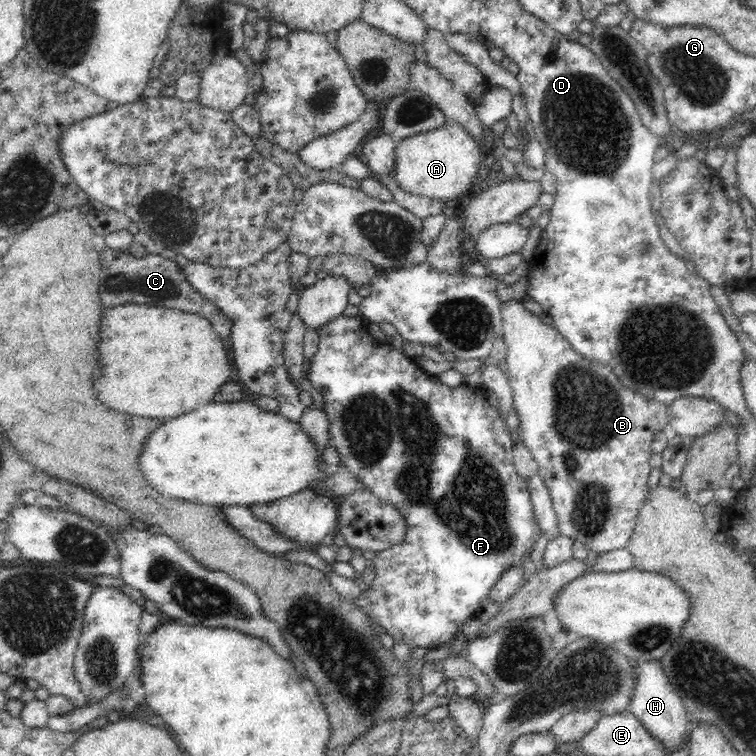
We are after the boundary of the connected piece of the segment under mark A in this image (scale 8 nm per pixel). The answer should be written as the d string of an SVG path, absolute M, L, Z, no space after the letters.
M446 122L434 130L428 130L408 136L397 143L395 148L394 180L406 193L425 196L446 203L468 194L487 166L485 161L487 151L482 149L465 128L457 122Z

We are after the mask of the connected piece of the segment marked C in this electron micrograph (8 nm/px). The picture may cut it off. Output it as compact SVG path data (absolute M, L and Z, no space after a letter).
M104 248L99 252L101 277L99 280L99 300L104 309L114 308L120 304L145 304L162 308L175 308L182 312L197 314L210 321L214 332L220 338L230 335L232 321L212 302L204 298L186 280L183 267L178 266L171 254L149 254L145 258L134 258L127 251Z

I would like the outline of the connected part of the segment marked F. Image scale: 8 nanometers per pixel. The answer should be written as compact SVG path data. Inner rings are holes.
M343 314L334 317L319 331L319 343L316 354L312 356L310 375L307 376L312 388L322 394L324 400L323 411L329 418L329 435L332 445L337 449L344 467L356 475L364 489L371 490L380 500L395 506L407 522L407 533L401 543L386 550L377 551L369 565L374 569L374 580L371 585L355 598L355 603L368 615L371 622L380 625L386 634L390 634L393 642L404 642L411 648L438 648L452 640L468 618L479 613L482 600L489 596L491 588L496 584L500 575L510 567L521 566L520 560L529 556L534 543L542 533L533 511L528 478L520 477L512 462L512 448L516 442L512 441L506 423L498 412L492 408L486 399L485 390L465 385L448 387L439 380L438 376L426 374L414 361L407 357L404 351L398 351L384 340L372 341L368 331L368 321L362 316L346 318Z

